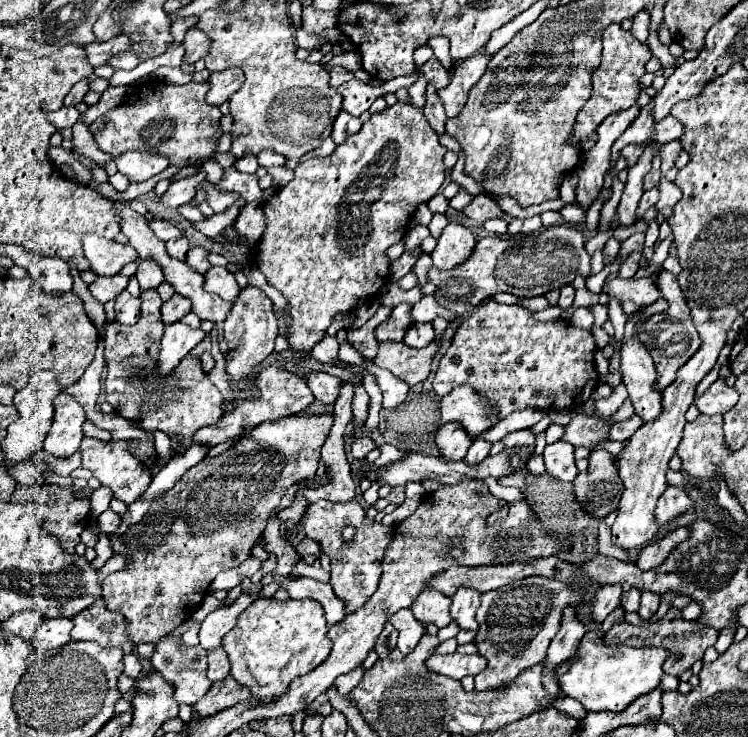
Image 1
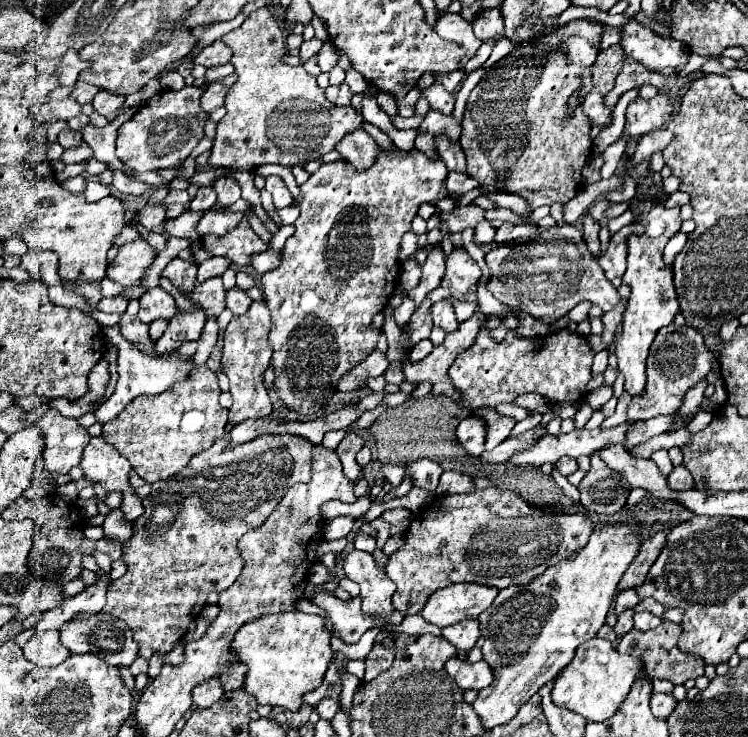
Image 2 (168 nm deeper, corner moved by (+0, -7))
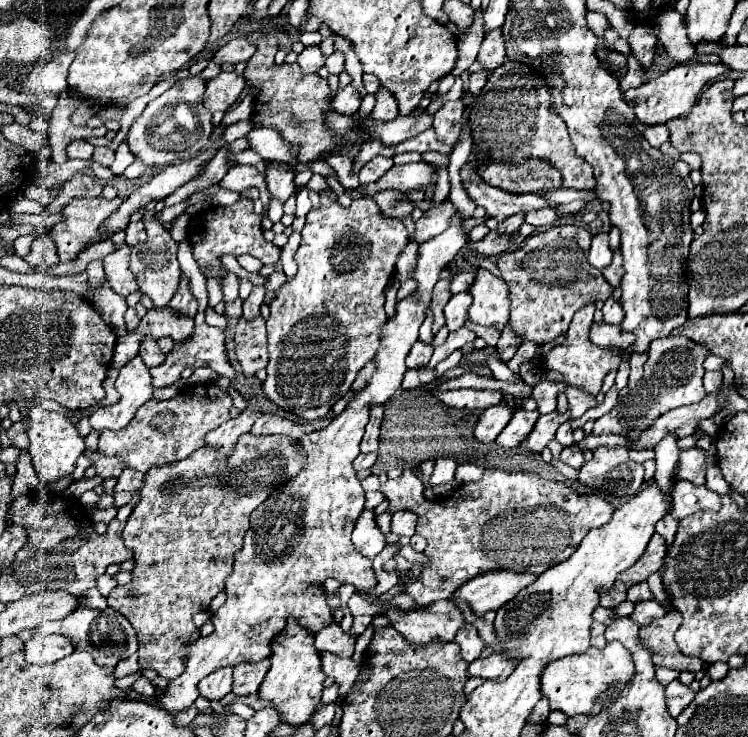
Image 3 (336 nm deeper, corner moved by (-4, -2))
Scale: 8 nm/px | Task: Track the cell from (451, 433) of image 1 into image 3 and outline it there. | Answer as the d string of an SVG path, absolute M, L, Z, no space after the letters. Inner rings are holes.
M492 406L492 408L486 408L478 420L476 420L476 426L474 426L474 436L476 440L488 444L488 442L494 442L496 436L504 430L504 426L508 424L508 420L512 418L512 410L508 406Z

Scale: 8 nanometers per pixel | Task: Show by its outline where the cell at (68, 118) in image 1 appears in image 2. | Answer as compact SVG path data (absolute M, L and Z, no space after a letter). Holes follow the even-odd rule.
M66 131L58 135L58 143L64 149L72 149L72 147L80 147L82 145L82 133L80 131Z

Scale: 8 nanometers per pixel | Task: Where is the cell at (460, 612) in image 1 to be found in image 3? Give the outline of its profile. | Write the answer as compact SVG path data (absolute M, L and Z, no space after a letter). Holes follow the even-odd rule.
M464 622L466 626L462 626L458 632L456 632L456 642L460 644L460 648L462 648L462 658L466 660L466 662L472 662L472 660L476 660L478 656L480 656L480 652L482 652L482 648L484 648L484 642L480 640L480 636L478 636L478 630L474 628L474 624L470 624L470 622Z

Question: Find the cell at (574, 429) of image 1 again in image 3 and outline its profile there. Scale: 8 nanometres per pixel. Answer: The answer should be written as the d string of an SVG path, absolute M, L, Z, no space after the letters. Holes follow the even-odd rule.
M676 480L670 496L674 506L674 518L678 520L700 510L720 510L722 502L722 498L716 492L708 490L706 486L696 486L688 480Z

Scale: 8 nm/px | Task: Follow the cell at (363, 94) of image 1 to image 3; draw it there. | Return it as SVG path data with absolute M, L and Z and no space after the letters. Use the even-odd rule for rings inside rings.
M448 100L444 106L434 114L434 130L438 138L446 144L456 144L460 138L460 126L462 126L462 114L464 104L462 100Z

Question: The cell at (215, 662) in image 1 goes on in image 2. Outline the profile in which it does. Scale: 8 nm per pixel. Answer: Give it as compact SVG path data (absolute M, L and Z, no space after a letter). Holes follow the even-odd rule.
M234 663L232 667L228 667L228 671L224 675L220 675L220 683L226 691L240 689L244 685L246 673L248 673L248 667L244 663Z

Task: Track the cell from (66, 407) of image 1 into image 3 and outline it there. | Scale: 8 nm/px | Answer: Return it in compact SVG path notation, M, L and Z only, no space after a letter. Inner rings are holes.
M38 406L32 408L30 418L32 418L32 428L30 428L28 436L30 436L31 462L34 464L34 470L38 472L40 480L44 484L48 484L48 482L54 482L62 476L72 474L72 470L76 468L76 460L86 450L84 438L78 434L76 426L70 422L70 418L66 418L58 412L48 412Z

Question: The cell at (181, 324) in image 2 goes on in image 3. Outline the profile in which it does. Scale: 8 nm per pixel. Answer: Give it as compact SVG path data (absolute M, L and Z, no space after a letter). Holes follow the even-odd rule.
M204 310L196 314L196 334L192 334L184 346L174 344L174 348L168 352L168 384L176 382L180 378L180 372L190 366L208 366L220 376L228 376L230 380L236 376L226 358L224 332L206 324Z

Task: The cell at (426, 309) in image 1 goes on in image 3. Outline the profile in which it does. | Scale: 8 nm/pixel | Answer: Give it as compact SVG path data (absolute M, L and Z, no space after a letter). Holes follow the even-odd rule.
M468 292L454 294L448 304L444 306L444 318L446 318L446 328L448 330L458 330L464 326L466 316L468 316L468 306L472 304L472 296Z

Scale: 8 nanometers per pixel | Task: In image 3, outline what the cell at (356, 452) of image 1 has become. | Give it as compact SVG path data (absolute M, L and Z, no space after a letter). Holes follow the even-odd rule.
M376 452L358 454L358 458L354 460L354 470L364 470L364 468L370 468L374 462L376 462Z

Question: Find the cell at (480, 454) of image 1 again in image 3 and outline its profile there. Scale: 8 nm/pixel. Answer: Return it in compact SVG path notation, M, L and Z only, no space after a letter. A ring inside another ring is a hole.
M550 412L550 414L542 414L536 420L536 426L532 428L532 432L528 434L528 440L520 442L522 450L530 450L530 452L542 452L546 448L546 444L554 438L558 426L568 420L568 414L560 416L558 412Z

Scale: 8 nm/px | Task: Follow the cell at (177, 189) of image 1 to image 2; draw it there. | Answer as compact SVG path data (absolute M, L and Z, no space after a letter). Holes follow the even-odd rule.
M146 205L144 209L140 209L140 213L136 215L136 223L140 223L146 229L156 229L158 225L162 225L166 219L166 205Z

